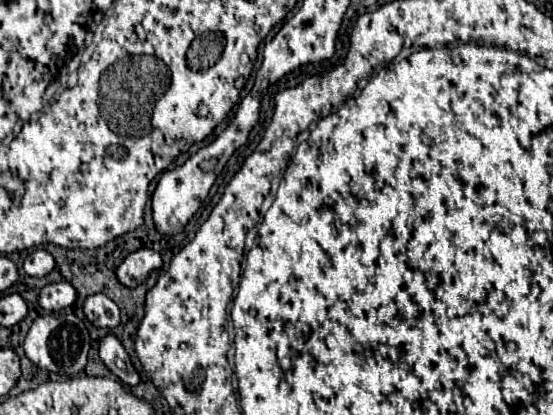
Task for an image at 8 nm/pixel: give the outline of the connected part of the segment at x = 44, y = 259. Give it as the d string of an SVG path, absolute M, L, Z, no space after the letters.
M37 249L33 253L27 255L25 263L23 263L23 269L27 275L33 275L33 277L45 277L47 273L51 273L55 267L55 259L49 251L45 249Z

